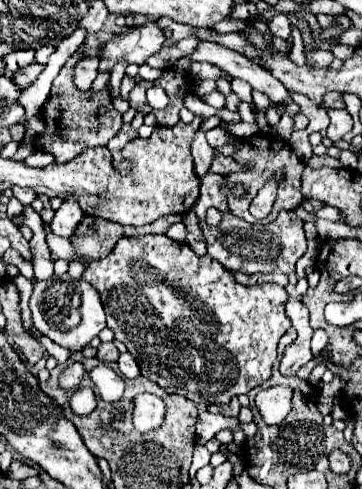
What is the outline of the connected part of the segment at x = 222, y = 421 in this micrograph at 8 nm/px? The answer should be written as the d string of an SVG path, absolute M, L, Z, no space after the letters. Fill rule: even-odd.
M203 412L199 414L199 420L195 424L195 436L197 436L197 444L207 444L209 440L215 438L215 434L223 428L233 428L235 432L235 444L243 446L245 442L245 434L241 430L241 424L237 418L225 418L221 414L209 414Z

